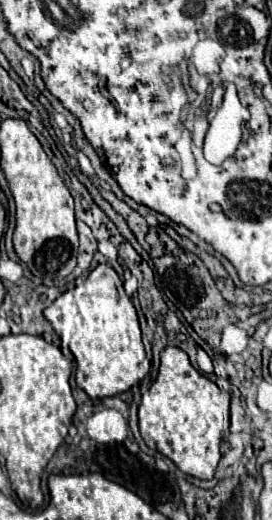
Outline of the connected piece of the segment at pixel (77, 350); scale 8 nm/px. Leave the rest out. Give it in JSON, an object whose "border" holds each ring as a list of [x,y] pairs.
{"border":[[[98,265],[94,271],[90,271],[90,275],[86,277],[84,283],[62,293],[50,307],[44,309],[44,317],[52,323],[54,331],[60,335],[60,339],[64,343],[68,343],[68,347],[76,359],[76,383],[92,399],[114,397],[118,393],[124,393],[148,375],[151,362],[144,353],[136,309],[134,309],[130,297],[124,293],[122,279],[118,277],[118,273],[110,265]]]}

